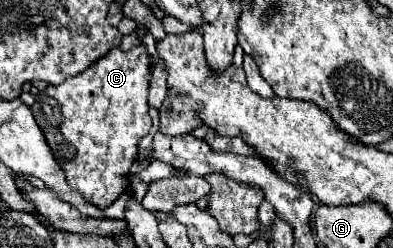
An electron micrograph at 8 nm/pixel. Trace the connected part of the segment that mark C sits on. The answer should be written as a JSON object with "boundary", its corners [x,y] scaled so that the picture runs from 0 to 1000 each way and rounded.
{"boundary":[[[344,181],[328,206],[298,190],[155,343],[109,359],[79,423],[84,472],[160,673],[176,754],[196,762],[237,827],[277,835],[328,754],[323,706],[349,633],[354,560],[384,520],[374,456],[384,262],[369,181]]]}

